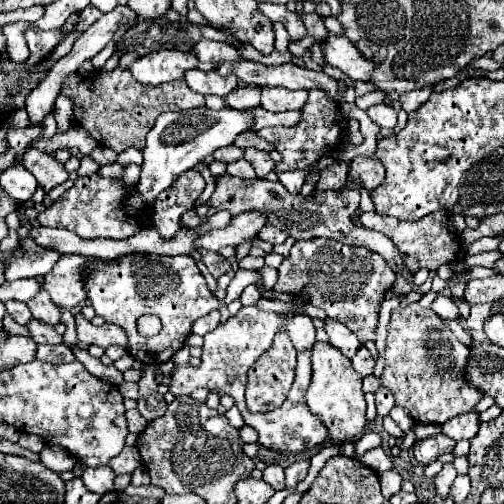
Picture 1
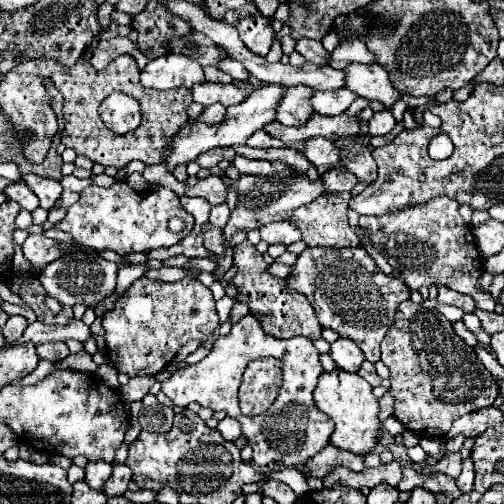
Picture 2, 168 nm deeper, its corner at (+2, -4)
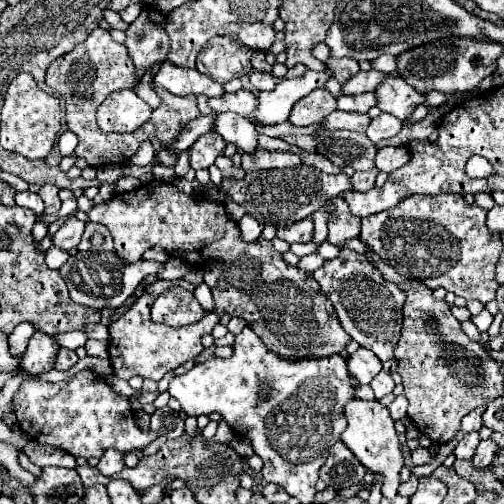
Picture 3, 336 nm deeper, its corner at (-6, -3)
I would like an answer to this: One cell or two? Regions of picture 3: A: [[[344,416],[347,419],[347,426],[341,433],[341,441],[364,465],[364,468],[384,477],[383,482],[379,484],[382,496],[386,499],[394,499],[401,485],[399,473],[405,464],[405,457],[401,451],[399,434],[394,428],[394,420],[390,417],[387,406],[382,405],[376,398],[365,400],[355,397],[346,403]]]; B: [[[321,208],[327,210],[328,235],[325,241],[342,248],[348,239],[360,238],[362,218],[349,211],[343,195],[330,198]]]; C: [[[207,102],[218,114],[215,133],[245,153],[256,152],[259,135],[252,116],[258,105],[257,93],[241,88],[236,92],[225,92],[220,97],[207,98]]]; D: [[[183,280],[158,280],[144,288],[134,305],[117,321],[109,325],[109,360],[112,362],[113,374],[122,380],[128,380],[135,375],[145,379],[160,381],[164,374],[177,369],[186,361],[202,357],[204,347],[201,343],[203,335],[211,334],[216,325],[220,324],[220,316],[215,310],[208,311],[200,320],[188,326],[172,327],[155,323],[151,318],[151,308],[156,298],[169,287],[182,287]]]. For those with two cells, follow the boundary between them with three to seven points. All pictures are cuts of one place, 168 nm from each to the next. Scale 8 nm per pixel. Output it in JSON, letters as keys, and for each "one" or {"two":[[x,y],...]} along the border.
{"A":"one","B":"one","C":{"two":[[218,114],[223,111],[231,111],[251,118]]},"D":"one"}

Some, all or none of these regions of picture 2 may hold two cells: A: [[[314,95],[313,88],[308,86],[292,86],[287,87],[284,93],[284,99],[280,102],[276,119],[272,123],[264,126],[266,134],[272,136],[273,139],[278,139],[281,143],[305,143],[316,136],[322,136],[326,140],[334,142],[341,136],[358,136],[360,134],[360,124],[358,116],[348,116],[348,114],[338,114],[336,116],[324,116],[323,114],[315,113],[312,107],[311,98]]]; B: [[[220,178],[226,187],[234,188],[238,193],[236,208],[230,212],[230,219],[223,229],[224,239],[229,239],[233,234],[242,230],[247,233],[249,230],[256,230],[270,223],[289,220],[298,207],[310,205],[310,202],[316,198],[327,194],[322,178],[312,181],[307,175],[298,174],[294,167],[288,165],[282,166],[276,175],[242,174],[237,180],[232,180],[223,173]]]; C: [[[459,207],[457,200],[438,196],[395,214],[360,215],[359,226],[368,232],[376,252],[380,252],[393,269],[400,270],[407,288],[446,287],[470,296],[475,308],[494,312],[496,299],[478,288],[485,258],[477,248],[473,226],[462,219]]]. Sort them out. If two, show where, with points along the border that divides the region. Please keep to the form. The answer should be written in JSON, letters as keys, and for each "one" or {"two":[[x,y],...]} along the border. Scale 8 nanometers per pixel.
{"A":{"two":[[315,113],[304,124],[297,126],[285,125],[275,120]]},"B":"one","C":"one"}

